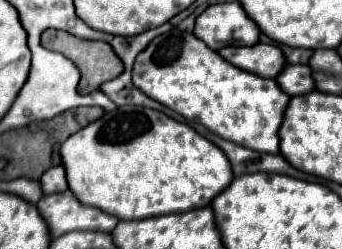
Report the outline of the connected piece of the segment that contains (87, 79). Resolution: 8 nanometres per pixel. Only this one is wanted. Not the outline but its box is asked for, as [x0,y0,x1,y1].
[42,29,124,93]

